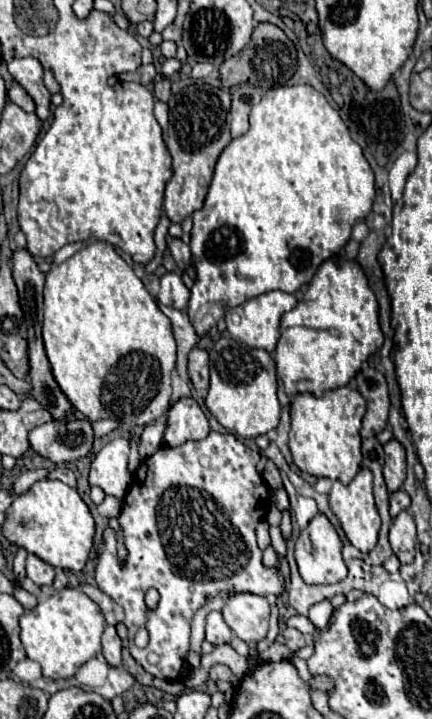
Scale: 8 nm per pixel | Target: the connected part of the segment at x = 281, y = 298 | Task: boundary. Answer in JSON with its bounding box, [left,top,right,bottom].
[225,291,297,353]

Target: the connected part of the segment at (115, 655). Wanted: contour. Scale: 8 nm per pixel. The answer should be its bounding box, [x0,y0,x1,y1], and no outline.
[103,625,121,665]

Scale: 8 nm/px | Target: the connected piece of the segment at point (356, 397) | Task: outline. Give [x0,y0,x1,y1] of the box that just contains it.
[289,387,365,485]

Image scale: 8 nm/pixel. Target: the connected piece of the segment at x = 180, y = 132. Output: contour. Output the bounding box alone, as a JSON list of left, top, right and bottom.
[163,85,231,223]

